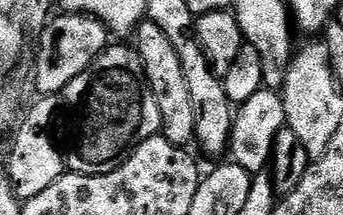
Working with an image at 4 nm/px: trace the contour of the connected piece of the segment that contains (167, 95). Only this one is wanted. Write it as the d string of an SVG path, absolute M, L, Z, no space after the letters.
M144 19L133 33L134 43L147 79L147 89L157 98L157 110L161 110L161 136L175 148L183 148L195 144L195 127L197 114L193 110L193 101L189 99L189 82L185 82L185 73L181 70L181 58L177 58L177 50L173 50L173 42L169 42L165 30L153 21Z

